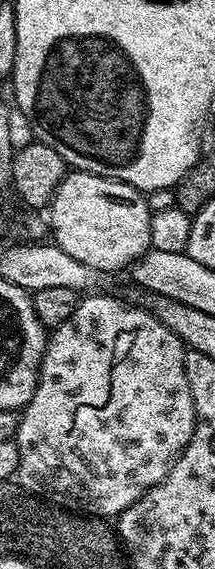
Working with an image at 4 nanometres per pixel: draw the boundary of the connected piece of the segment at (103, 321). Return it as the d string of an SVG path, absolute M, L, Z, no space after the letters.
M90 293L79 298L76 313L72 313L72 317L64 321L64 325L49 332L46 352L38 370L36 393L32 393L25 407L21 408L18 420L16 442L20 449L20 465L16 482L22 490L45 497L49 502L65 507L67 511L95 517L117 517L137 499L144 497L144 493L148 493L156 484L164 481L164 477L168 477L172 465L192 437L196 425L196 409L192 401L192 389L188 387L188 373L184 369L184 357L188 348L182 339L176 337L176 333L168 325L160 322L151 311L147 311L145 306L133 307L122 299L113 299L110 295L102 294Z

